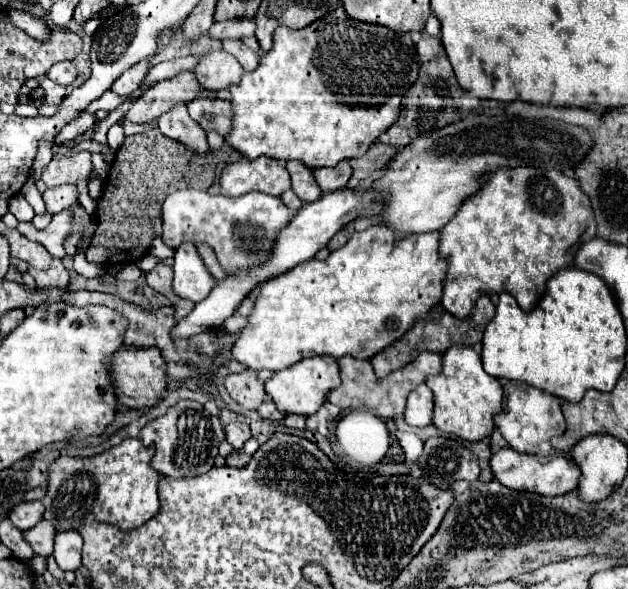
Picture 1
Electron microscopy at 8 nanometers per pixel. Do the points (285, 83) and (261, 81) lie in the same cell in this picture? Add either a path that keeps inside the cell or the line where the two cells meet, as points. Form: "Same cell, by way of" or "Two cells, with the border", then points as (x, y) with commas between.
Same cell, by way of (259, 85)

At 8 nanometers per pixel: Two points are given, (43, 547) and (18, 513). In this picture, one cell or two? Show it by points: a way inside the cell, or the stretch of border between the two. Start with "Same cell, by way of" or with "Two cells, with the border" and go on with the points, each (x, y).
Two cells, with the border (23, 533), (27, 529), (36, 526), (36, 524), (38, 524), (38, 522), (40, 522), (41, 519), (43, 519)

